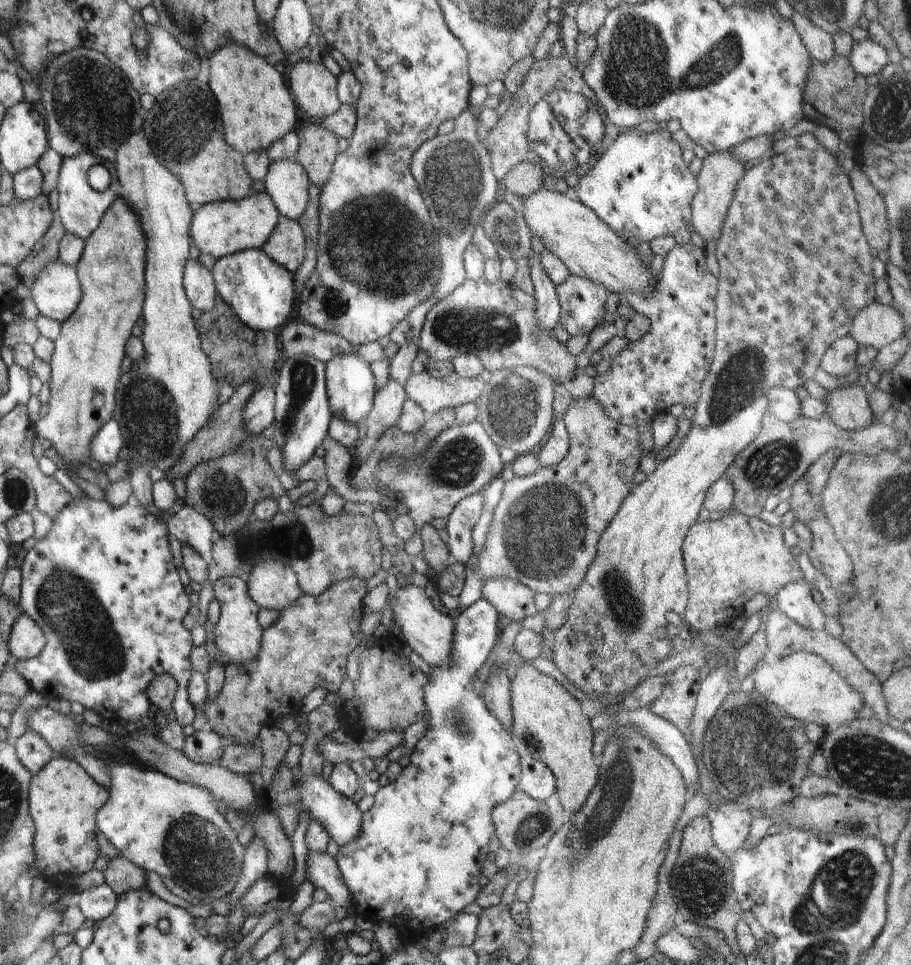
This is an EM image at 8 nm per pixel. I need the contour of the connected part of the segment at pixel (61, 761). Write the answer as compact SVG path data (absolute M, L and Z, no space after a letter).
M58 756L50 760L42 771L34 775L30 787L30 812L37 821L37 836L34 838L34 848L37 848L37 863L34 864L37 873L44 877L49 886L72 890L74 878L92 870L98 858L98 842L96 842L96 812L108 802L108 792L98 786L84 768L74 762L74 759Z

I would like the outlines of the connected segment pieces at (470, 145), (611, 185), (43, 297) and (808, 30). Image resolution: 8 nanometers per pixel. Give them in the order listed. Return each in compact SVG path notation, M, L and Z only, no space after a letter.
M466 108L454 120L456 126L450 134L440 134L426 140L426 143L422 143L414 152L409 164L410 172L418 183L418 190L424 198L431 224L435 229L440 261L434 294L426 302L412 308L408 316L402 322L398 322L389 334L390 340L399 348L408 346L410 342L418 345L424 320L430 308L464 284L467 277L463 252L471 243L477 224L482 222L501 197L501 184L492 172L488 145L478 139L478 117Z
M635 128L621 130L608 150L597 156L592 169L580 176L576 194L582 204L591 208L600 220L625 240L636 238L640 243L651 243L655 238L673 236L678 230L690 227L691 202L698 189L697 176L686 166L682 151L668 130L661 129L652 133L643 133Z
M56 258L52 264L46 264L42 272L38 274L35 284L31 288L31 298L36 303L39 314L59 323L66 322L77 311L78 304L82 300L81 282L78 280L76 266L64 264L60 258Z
M798 12L792 14L791 20L802 42L808 48L812 59L818 60L818 62L832 60L835 54L835 46L833 37L828 32L824 32L822 28L812 23L810 18L802 16Z

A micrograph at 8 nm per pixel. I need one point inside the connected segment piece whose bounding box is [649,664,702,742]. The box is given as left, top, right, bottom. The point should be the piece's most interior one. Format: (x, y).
(676, 702)

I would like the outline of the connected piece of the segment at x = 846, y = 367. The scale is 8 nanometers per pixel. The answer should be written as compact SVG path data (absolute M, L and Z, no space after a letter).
M849 334L831 344L821 358L820 367L830 376L846 377L857 364L855 355L859 345Z

